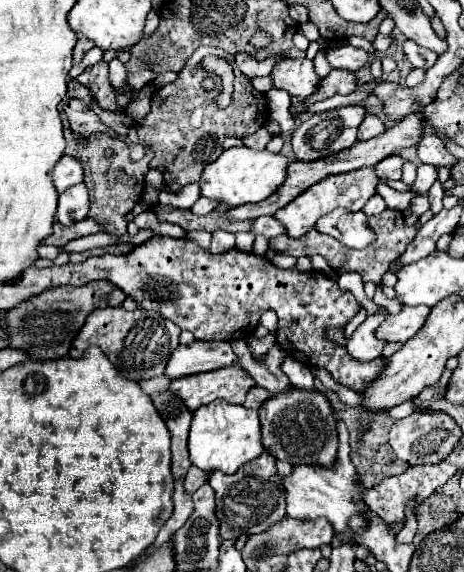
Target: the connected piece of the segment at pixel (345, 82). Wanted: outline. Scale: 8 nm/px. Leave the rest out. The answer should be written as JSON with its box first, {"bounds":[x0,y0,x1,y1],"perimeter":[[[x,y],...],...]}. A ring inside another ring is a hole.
{"bounds":[304,69,358,105],"perimeter":[[[332,69],[328,77],[324,77],[320,81],[320,87],[314,95],[310,95],[304,103],[306,105],[312,105],[312,103],[318,103],[328,99],[328,97],[334,97],[336,93],[340,95],[348,95],[352,93],[354,89],[358,87],[358,79],[352,71],[342,71],[342,69]]]}

